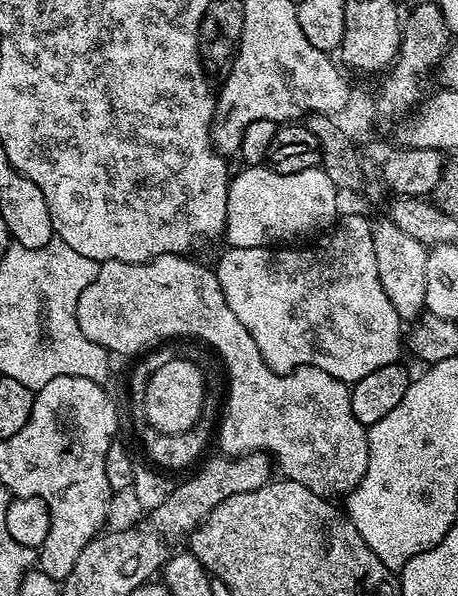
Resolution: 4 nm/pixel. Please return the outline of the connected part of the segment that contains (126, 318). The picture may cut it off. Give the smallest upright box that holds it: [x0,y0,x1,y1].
[77,255,369,497]

